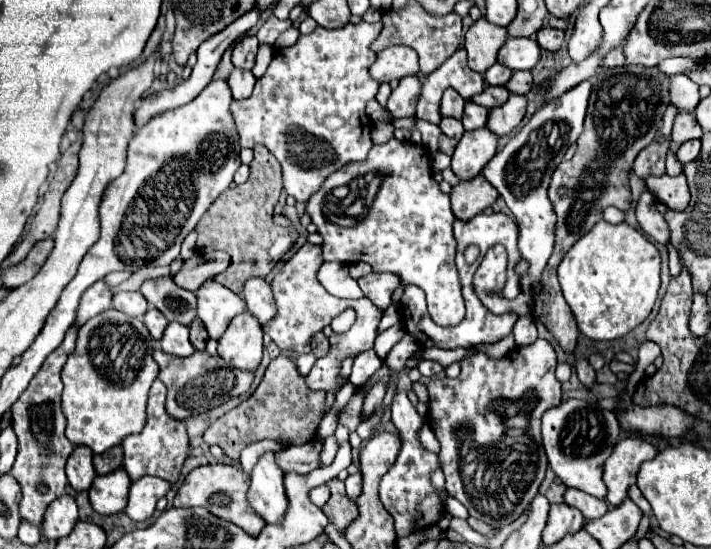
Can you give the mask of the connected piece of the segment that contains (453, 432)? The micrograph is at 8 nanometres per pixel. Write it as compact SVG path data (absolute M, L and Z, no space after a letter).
M537 339L535 343L527 345L527 347L515 347L513 351L509 351L503 359L491 359L483 353L477 353L477 355L469 355L461 361L461 375L451 379L451 377L435 377L427 389L429 389L429 423L441 443L441 453L439 453L439 461L441 461L441 467L443 467L443 473L445 473L445 489L451 497L459 499L471 517L495 527L495 529L501 529L509 523L513 523L515 519L519 519L523 515L523 511L527 511L531 499L537 495L537 489L545 477L545 469L547 469L547 457L545 457L545 451L543 451L543 445L541 445L541 415L553 407L553 405L559 405L561 403L561 381L555 377L555 367L557 367L557 353L553 349L553 345L547 341L547 339Z

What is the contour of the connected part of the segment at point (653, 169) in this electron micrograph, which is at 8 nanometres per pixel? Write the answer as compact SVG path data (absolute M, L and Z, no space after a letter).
M653 141L647 149L643 149L635 163L633 163L633 173L639 179L647 179L651 175L663 175L665 173L665 155L667 155L669 143L657 143Z

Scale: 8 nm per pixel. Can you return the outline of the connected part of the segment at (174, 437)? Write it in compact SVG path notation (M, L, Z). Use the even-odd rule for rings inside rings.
M157 379L151 385L149 391L149 403L147 403L147 423L143 427L141 433L129 435L123 439L121 447L125 451L125 461L123 461L123 469L129 473L129 477L133 481L145 477L145 475L157 475L167 479L169 483L175 483L179 473L181 473L181 465L187 459L187 431L185 431L185 423L171 419L165 411L165 399L167 399L167 387Z

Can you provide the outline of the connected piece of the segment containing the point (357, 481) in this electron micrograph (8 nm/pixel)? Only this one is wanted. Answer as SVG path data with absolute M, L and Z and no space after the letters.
M355 473L355 475L349 475L347 481L345 481L345 487L347 487L347 497L357 501L357 497L361 495L361 487L363 487L363 479L361 479L361 473Z

